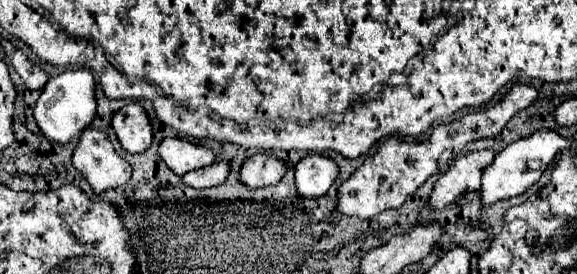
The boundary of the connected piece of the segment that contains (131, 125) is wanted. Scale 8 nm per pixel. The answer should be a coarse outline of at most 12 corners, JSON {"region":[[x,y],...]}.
{"region":[[140,104],[120,108],[112,128],[124,150],[152,144],[152,124]]}

